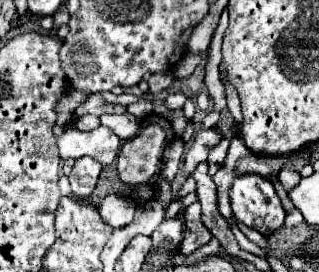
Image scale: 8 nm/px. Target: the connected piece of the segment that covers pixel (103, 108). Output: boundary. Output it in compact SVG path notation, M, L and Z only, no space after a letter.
M91 94L91 96L75 110L75 116L85 116L85 114L101 116L101 114L123 114L123 112L125 112L125 106L109 104L109 102L105 102L99 94Z

